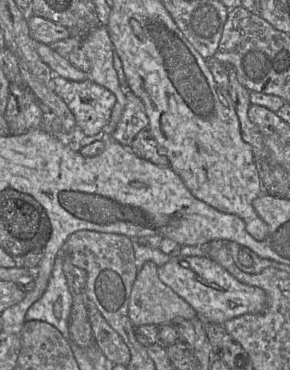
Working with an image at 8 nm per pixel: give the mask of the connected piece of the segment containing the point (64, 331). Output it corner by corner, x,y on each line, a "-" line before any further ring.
60,253
54,262
48,286
42,296
27,310
25,321
44,321
57,328
65,339
69,339
69,317
73,297
63,272

